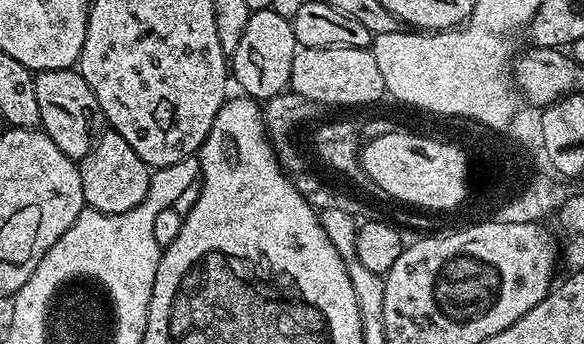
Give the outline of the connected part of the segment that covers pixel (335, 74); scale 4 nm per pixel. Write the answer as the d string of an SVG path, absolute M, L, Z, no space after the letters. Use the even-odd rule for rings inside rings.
M339 47L338 49L307 49L298 48L295 55L295 63L291 63L291 79L289 89L303 96L305 99L313 100L315 103L326 107L332 105L373 105L380 97L386 96L383 75L375 63L375 55L372 48L352 49L351 47Z

